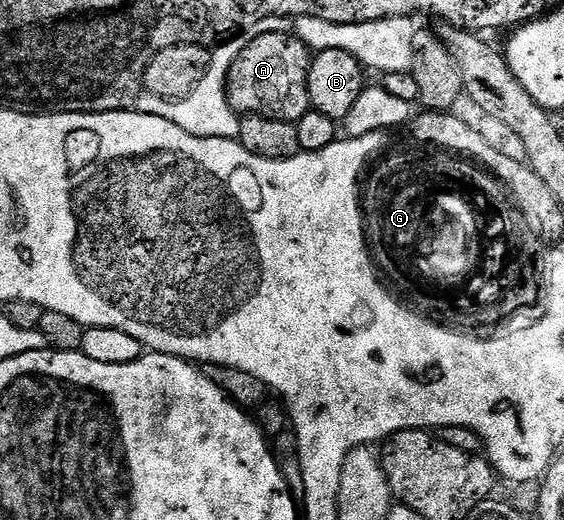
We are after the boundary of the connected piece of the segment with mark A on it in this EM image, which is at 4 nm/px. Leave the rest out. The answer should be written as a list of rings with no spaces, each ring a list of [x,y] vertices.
[[[261,35],[240,53],[228,71],[228,103],[239,115],[255,113],[268,119],[296,123],[312,109],[308,95],[308,71],[311,60],[312,51],[296,35]]]

